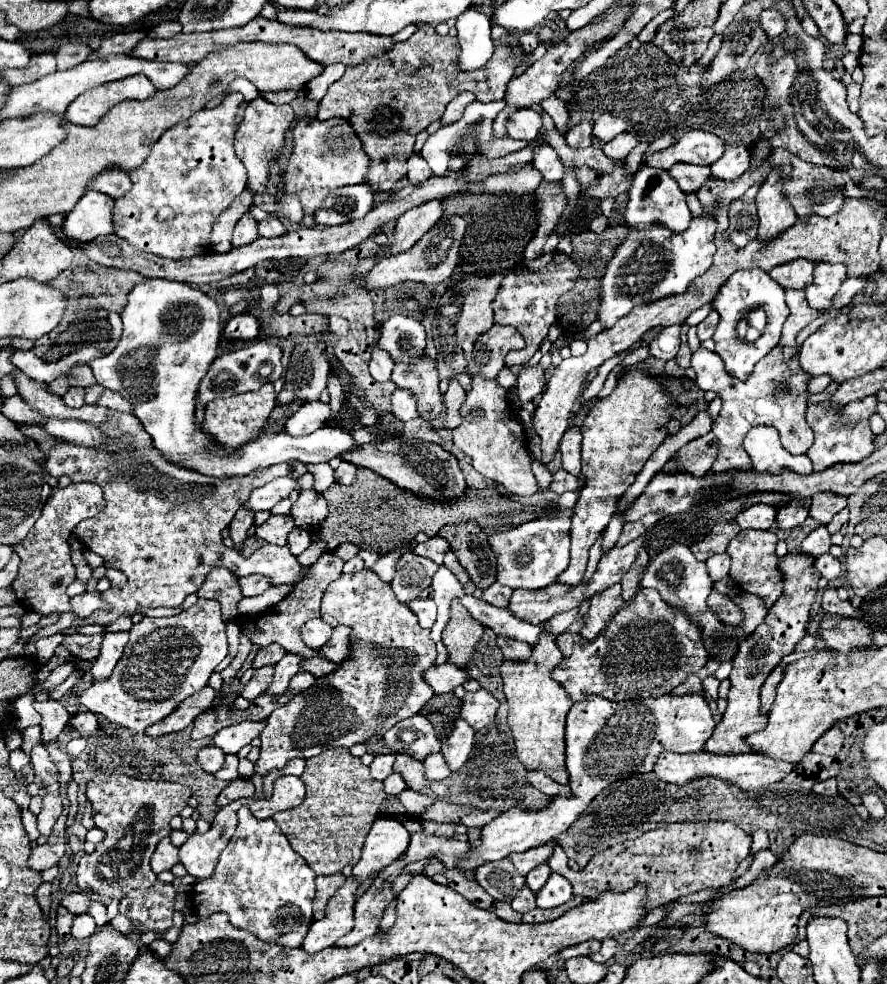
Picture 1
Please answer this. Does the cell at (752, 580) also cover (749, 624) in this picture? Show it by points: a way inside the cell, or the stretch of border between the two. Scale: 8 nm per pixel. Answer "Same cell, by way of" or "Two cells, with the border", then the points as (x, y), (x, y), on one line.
Two cells, with the border (738, 591), (743, 591), (743, 593), (748, 593), (754, 595), (755, 597), (758, 597), (761, 601), (763, 601), (765, 609), (768, 609)

